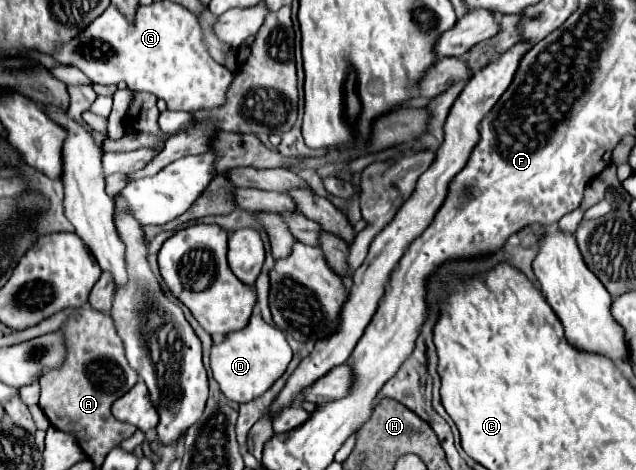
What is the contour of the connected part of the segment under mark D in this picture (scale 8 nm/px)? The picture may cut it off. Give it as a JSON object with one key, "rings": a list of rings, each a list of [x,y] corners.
{"rings":[[[258,311],[252,313],[248,325],[240,331],[232,331],[226,339],[212,347],[210,351],[210,367],[214,379],[220,385],[220,391],[236,403],[248,403],[268,391],[276,379],[280,379],[292,361],[292,349],[286,341],[282,329],[268,325]]]}

